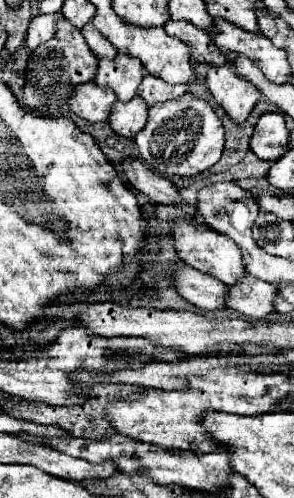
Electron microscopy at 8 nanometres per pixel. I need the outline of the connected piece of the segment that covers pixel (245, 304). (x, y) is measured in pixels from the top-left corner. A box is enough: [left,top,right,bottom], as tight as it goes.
[226,274,276,320]

